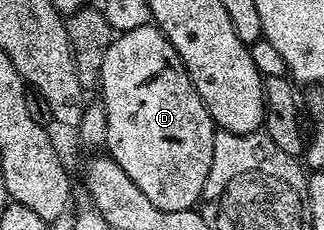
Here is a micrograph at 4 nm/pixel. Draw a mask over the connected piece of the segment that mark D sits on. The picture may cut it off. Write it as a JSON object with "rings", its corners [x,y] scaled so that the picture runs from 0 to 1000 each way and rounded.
{"rings":[[[466,100],[367,143],[321,239],[309,339],[309,435],[333,500],[333,604],[324,661],[383,735],[420,809],[457,848],[494,917],[568,917],[620,878],[630,796],[654,726],[654,622],[667,548],[642,465],[617,430],[543,204]]]}

